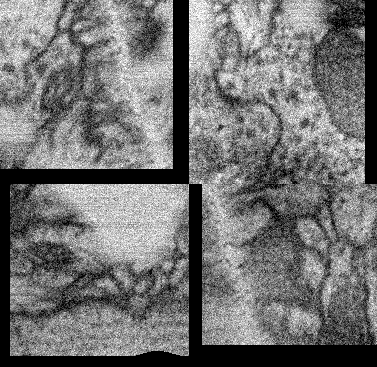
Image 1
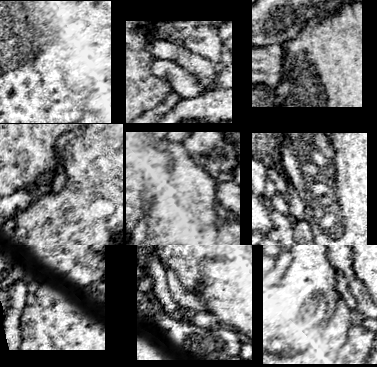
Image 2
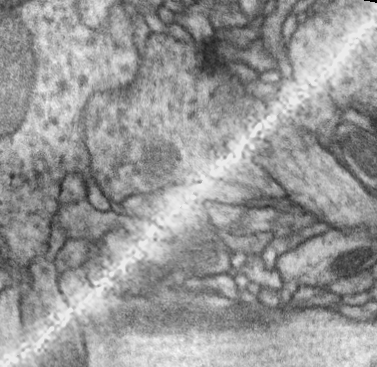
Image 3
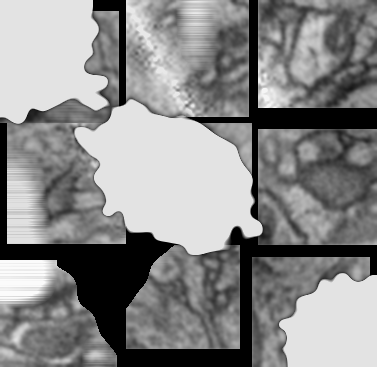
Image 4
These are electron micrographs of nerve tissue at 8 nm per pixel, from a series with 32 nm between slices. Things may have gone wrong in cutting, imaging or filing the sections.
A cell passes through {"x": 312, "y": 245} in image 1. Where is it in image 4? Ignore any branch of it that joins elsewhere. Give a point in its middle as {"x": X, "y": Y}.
{"x": 288, "y": 166}

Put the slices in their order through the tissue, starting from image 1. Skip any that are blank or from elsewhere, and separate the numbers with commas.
1, 3, 4, 2

